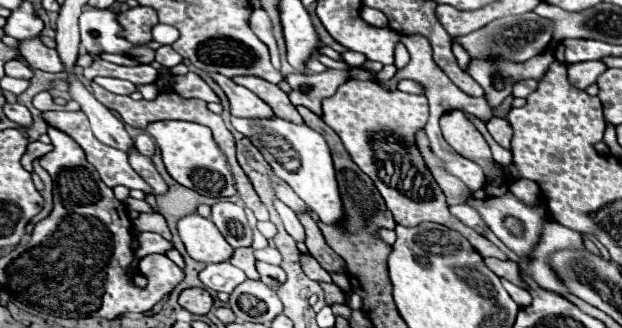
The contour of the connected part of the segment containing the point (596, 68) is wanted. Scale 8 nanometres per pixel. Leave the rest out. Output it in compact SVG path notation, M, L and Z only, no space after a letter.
M589 61L567 65L567 73L569 81L579 87L579 89L587 89L589 85L593 85L597 81L597 77L605 71L605 63L601 61Z

